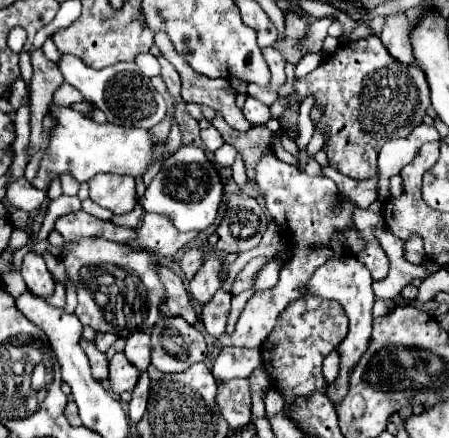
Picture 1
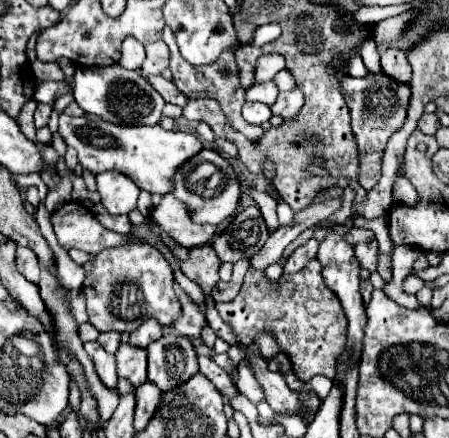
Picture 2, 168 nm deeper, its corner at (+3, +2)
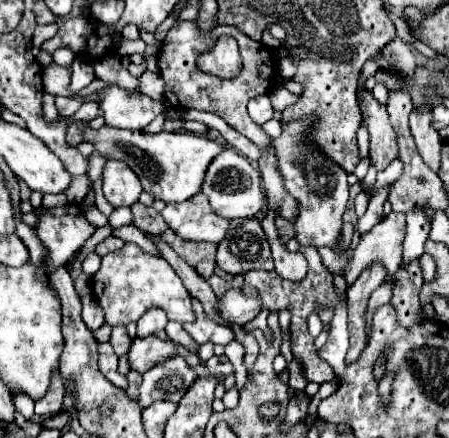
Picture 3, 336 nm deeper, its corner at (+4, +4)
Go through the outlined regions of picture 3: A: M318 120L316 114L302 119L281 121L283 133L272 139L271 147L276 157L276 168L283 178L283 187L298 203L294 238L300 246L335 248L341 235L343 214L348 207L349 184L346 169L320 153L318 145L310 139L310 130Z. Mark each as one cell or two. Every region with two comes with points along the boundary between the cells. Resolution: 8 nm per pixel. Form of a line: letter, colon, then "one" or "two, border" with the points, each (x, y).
A: one

